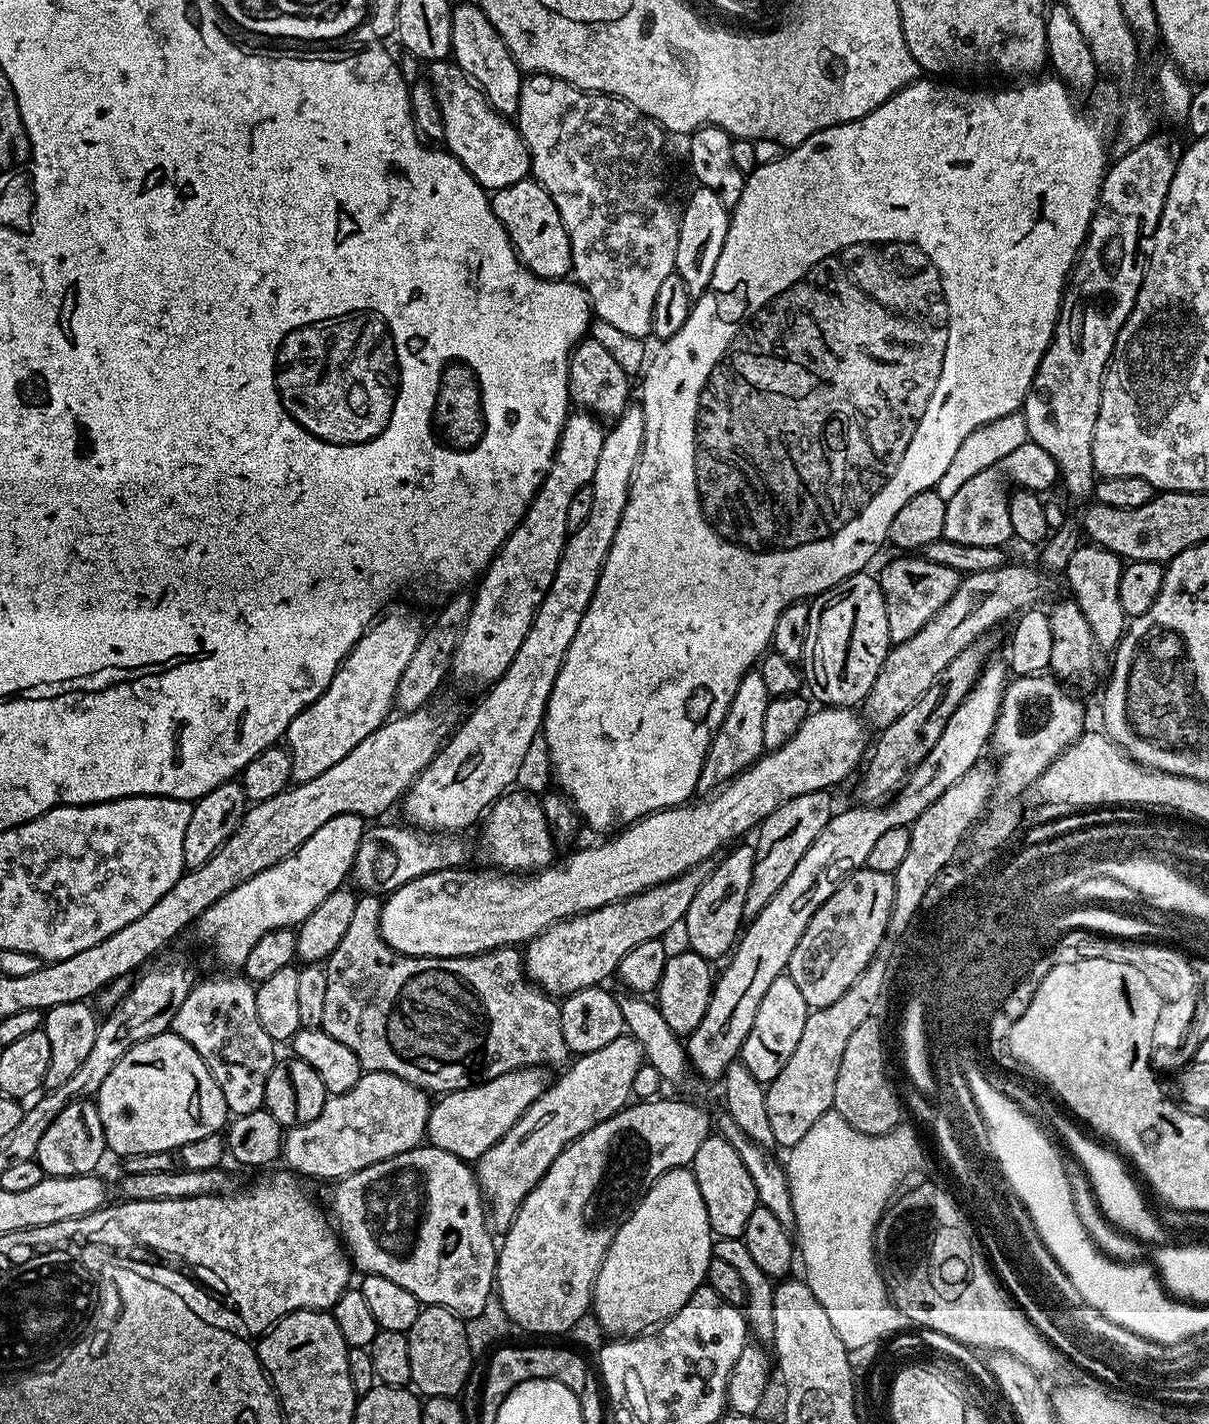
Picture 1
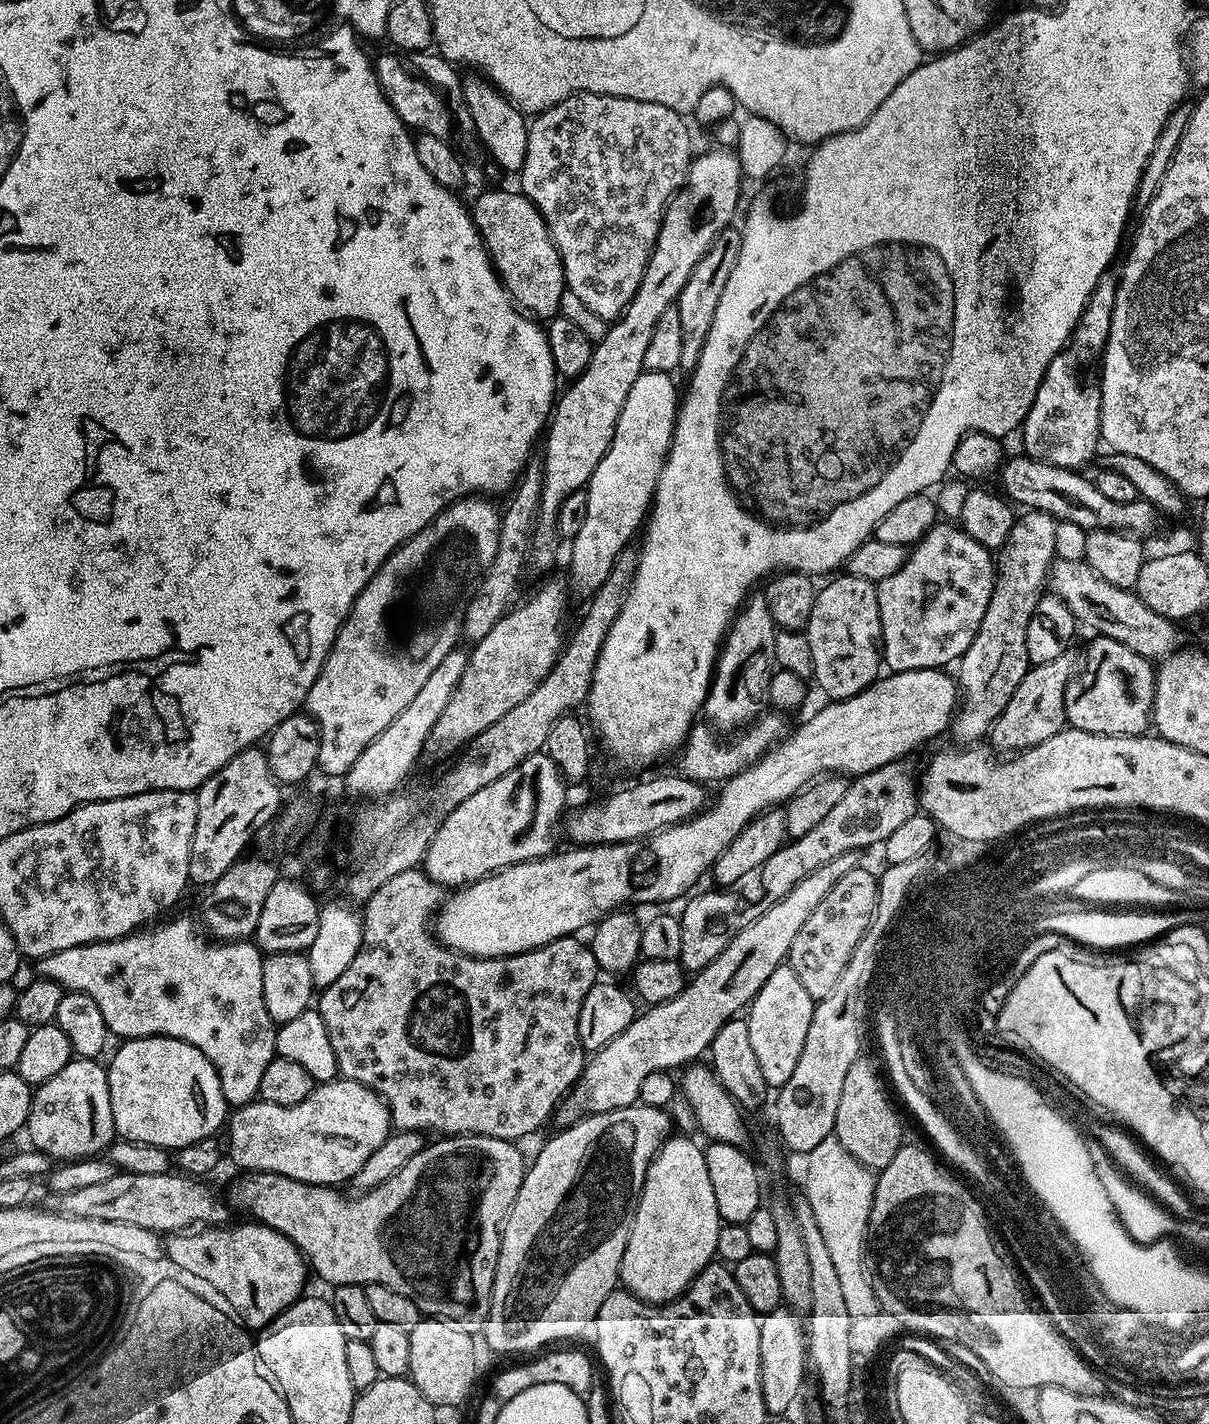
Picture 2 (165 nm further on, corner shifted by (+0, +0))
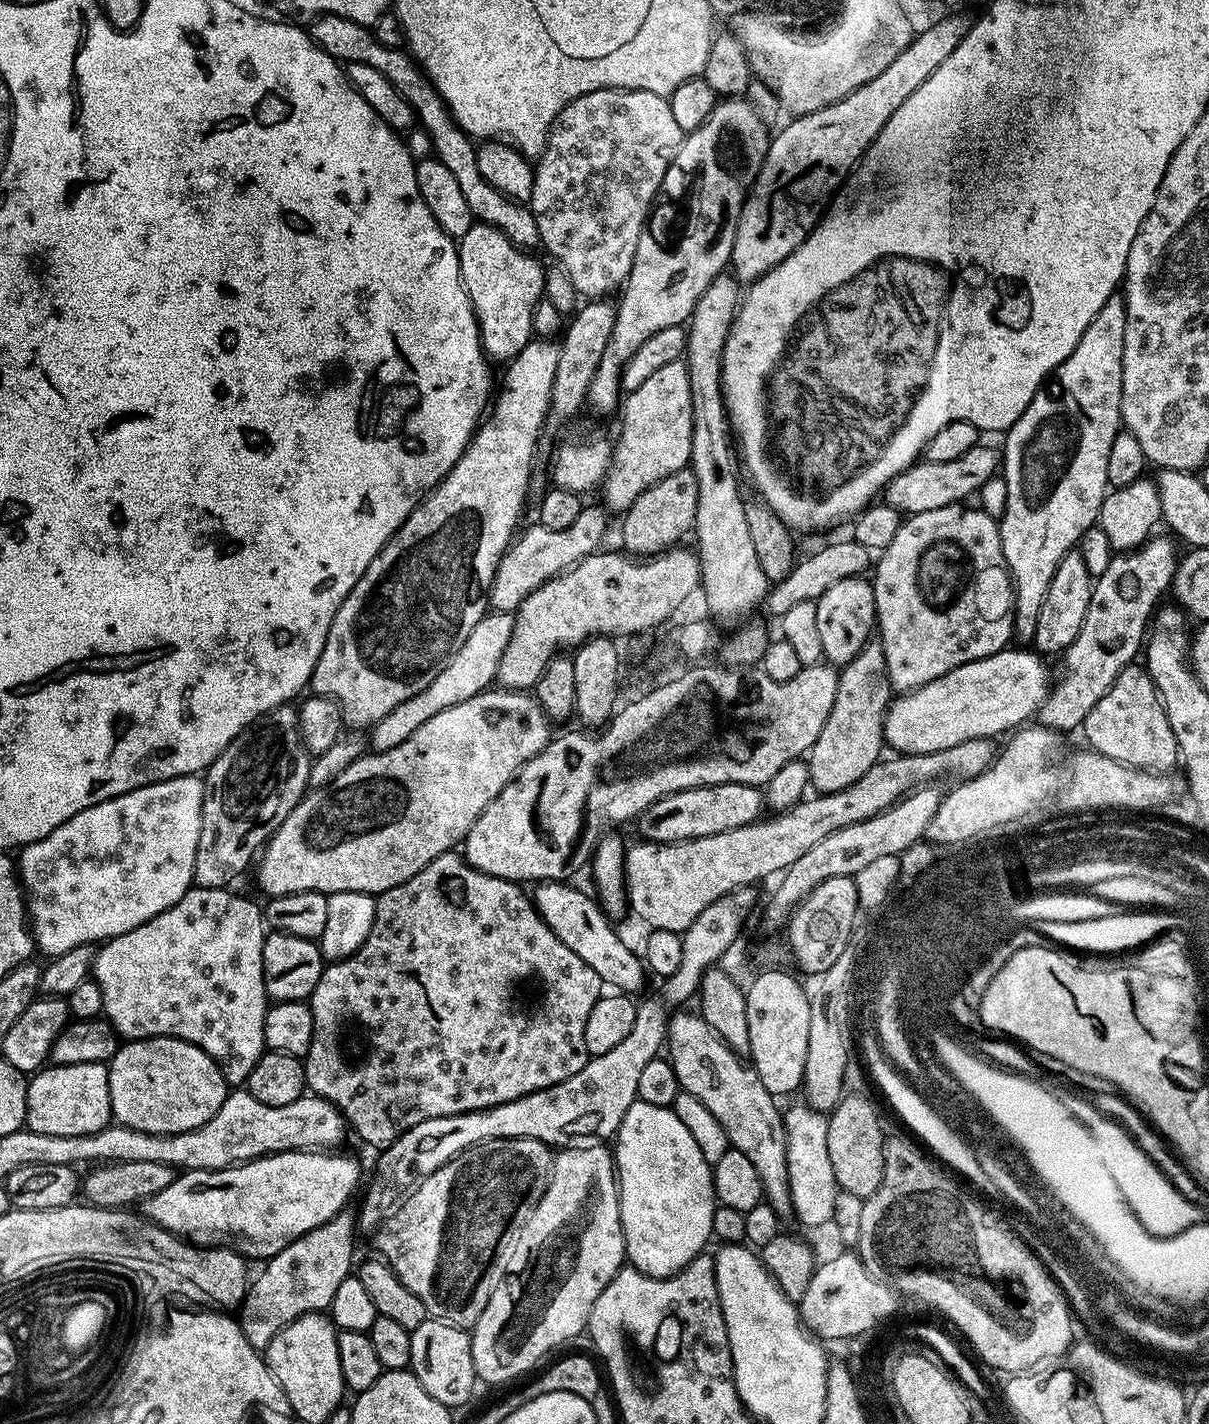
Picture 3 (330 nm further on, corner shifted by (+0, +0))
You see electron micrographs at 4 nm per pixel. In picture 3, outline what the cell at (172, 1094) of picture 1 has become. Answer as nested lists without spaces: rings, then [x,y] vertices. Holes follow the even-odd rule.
[[[156,1036],[152,1040],[129,1040],[121,1043],[119,1047],[117,1047],[115,1056],[112,1057],[108,1064],[108,1089],[110,1090],[110,1102],[112,1103],[112,1114],[115,1123],[123,1124],[126,1128],[142,1130],[146,1134],[169,1136],[170,1134],[189,1132],[198,1126],[202,1126],[206,1122],[210,1122],[210,1118],[214,1118],[214,1114],[218,1114],[222,1102],[227,1098],[230,1086],[224,1080],[224,1076],[220,1072],[220,1067],[216,1065],[201,1048],[185,1040],[175,1040],[173,1036]]]

